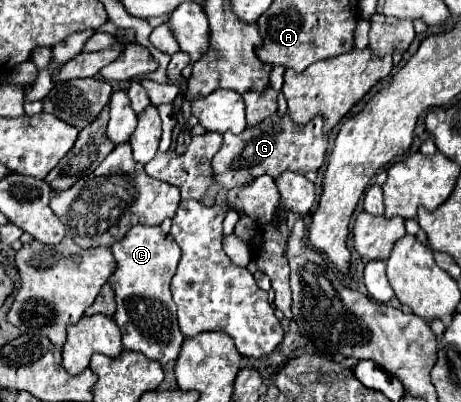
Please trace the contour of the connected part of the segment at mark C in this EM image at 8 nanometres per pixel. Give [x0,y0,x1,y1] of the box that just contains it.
[108,225,184,365]

